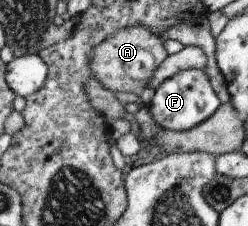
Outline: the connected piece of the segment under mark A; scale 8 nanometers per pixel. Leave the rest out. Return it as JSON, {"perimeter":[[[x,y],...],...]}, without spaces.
{"perimeter":[[[143,26],[116,29],[100,44],[95,44],[94,48],[90,49],[88,59],[90,77],[111,93],[115,91],[137,93],[146,87],[153,69],[167,56],[162,43],[156,31]]]}

